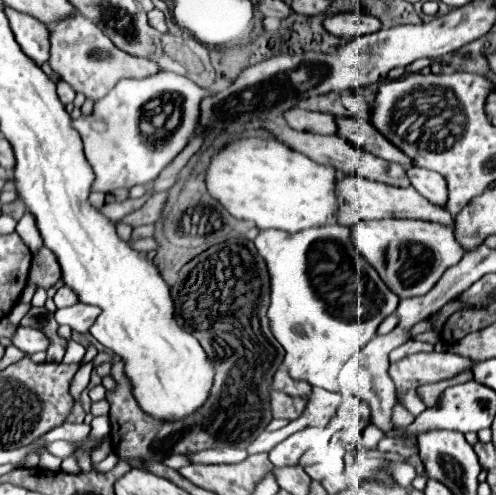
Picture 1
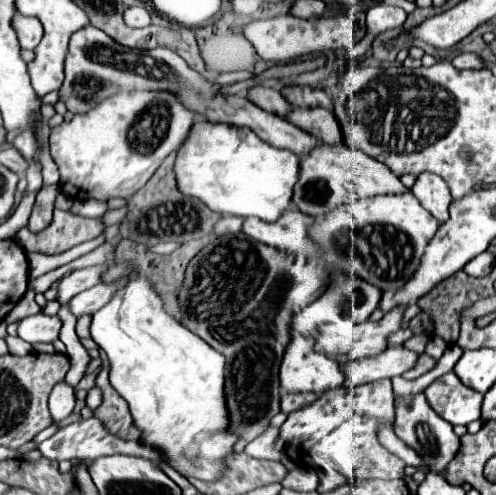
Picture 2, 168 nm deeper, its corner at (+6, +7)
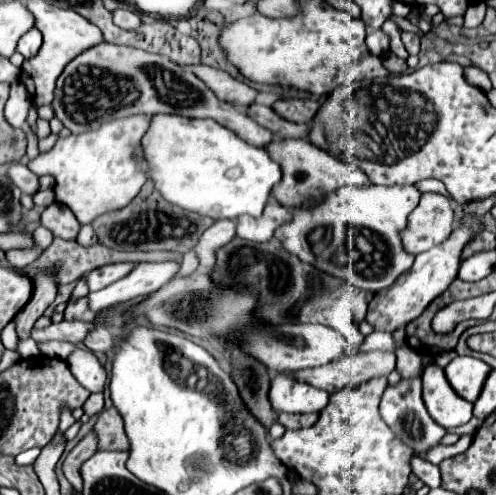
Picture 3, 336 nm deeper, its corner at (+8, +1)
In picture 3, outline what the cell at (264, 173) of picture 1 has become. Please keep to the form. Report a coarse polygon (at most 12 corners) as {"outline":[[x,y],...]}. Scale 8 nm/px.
{"outline":[[156,115],[142,141],[162,197],[260,217],[282,171],[214,119]]}

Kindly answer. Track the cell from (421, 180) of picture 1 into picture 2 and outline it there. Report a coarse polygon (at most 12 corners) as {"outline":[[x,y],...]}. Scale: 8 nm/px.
{"outline":[[418,175],[412,193],[444,223],[452,197],[442,177]]}

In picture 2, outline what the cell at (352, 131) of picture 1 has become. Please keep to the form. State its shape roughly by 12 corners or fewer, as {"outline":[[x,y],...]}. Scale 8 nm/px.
{"outline":[[292,107],[286,121],[328,145],[342,143],[330,109]]}

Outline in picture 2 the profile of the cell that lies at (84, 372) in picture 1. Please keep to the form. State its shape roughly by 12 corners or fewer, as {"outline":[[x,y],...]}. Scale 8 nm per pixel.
{"outline":[[62,381],[50,393],[54,425],[74,409],[74,389]]}

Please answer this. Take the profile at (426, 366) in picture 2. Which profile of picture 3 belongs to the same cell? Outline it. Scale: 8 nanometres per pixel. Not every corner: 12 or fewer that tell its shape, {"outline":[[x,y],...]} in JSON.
{"outline":[[408,345],[396,351],[402,379],[422,375],[422,357]]}

